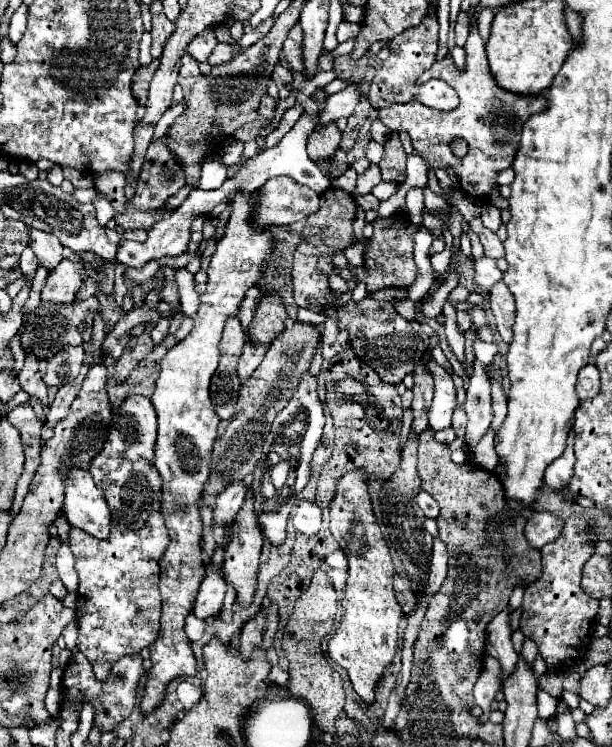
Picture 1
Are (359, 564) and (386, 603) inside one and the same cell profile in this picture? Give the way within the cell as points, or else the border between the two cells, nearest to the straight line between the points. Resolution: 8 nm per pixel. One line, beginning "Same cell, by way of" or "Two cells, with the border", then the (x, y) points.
Same cell, by way of (362, 562)

